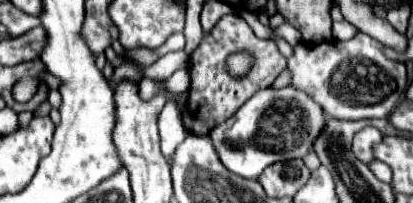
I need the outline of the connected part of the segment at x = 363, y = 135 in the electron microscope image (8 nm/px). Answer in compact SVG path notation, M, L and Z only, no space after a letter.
M364 128L362 132L358 132L354 136L354 140L352 140L352 152L354 152L354 156L360 162L364 162L364 164L368 164L370 160L374 160L372 158L372 144L380 142L380 138L382 138L382 134L376 128Z

